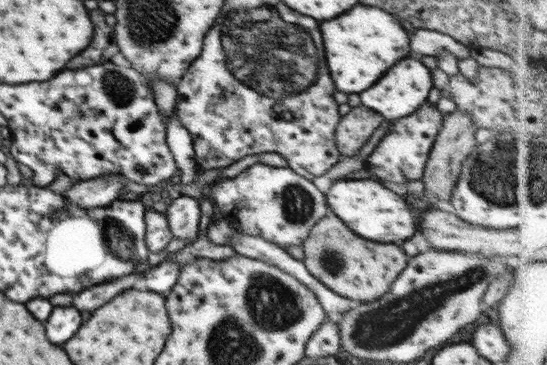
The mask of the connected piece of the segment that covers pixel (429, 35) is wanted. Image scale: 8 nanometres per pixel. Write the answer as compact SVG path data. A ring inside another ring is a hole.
M417 29L410 34L410 47L413 54L424 54L436 56L443 49L452 52L458 60L470 56L468 45L461 44L460 41L453 40L447 33L434 30Z

